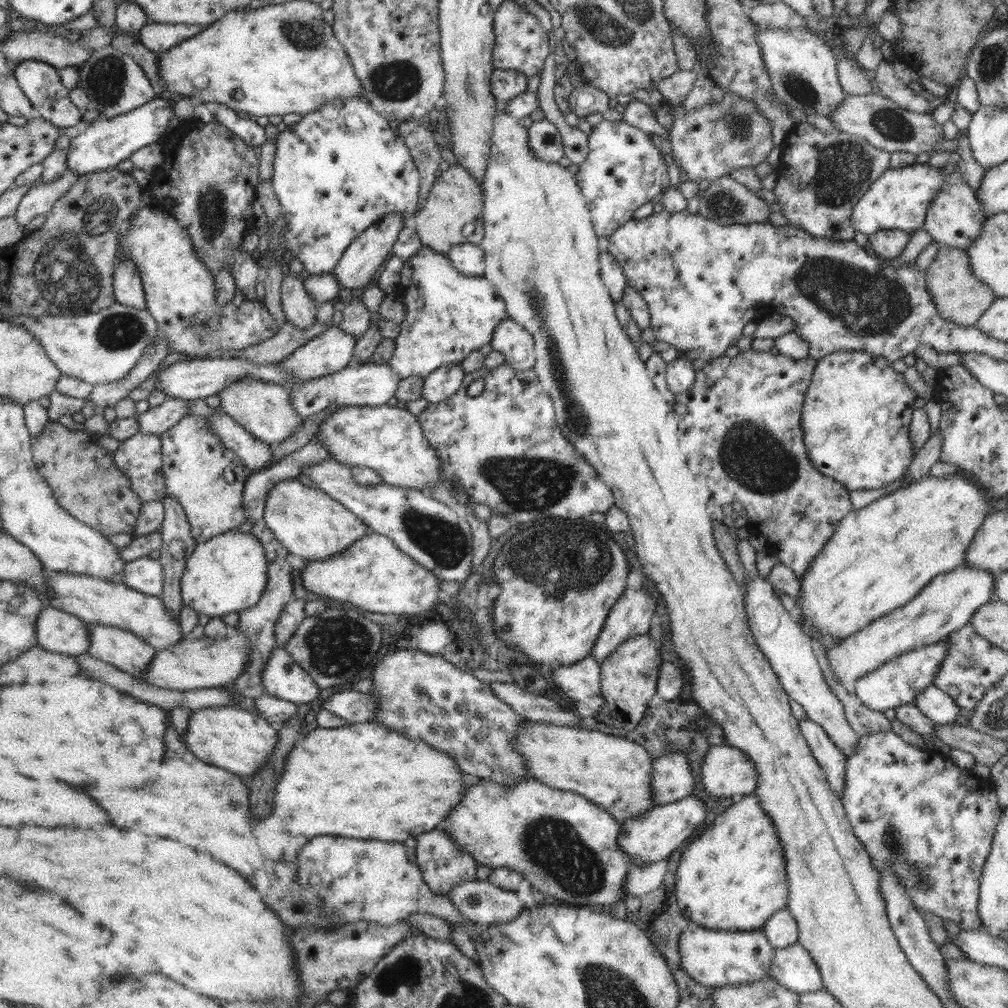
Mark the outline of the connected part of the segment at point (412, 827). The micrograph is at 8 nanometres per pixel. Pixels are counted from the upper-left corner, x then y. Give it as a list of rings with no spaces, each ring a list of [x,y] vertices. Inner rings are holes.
[[[368,721],[365,723],[348,724],[342,728],[322,728],[318,727],[311,730],[308,734],[304,734],[304,740],[297,744],[288,752],[288,760],[284,764],[285,768],[278,782],[276,782],[276,794],[274,794],[274,812],[284,820],[284,826],[288,828],[288,832],[292,836],[304,834],[309,839],[320,835],[336,835],[339,837],[353,839],[376,839],[379,841],[403,843],[410,836],[417,837],[424,831],[434,830],[442,825],[448,814],[452,812],[452,808],[456,808],[456,804],[460,804],[460,800],[464,798],[464,773],[461,772],[460,765],[456,763],[456,759],[452,759],[452,755],[432,747],[430,743],[422,741],[422,739],[412,740],[408,735],[404,735],[398,731],[392,731],[388,727],[384,727],[384,723],[376,723],[376,721]]]

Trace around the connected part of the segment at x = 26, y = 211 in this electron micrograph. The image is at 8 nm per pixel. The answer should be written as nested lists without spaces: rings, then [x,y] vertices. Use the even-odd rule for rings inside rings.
[[[67,168],[60,177],[36,184],[24,194],[17,206],[14,214],[17,224],[25,226],[33,218],[49,213],[56,200],[62,198],[72,188],[72,184],[76,184],[78,177],[76,171]]]

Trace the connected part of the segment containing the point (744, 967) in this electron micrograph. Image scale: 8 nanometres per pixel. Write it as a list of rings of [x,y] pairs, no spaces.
[[[698,924],[686,928],[680,934],[680,955],[682,967],[693,980],[706,987],[738,987],[769,977],[774,960],[774,948],[766,933],[753,931],[725,931],[704,928]]]

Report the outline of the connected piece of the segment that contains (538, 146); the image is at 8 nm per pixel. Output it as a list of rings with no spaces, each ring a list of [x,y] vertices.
[[[546,119],[532,123],[528,128],[528,141],[529,149],[543,162],[558,163],[565,157],[560,131]]]

